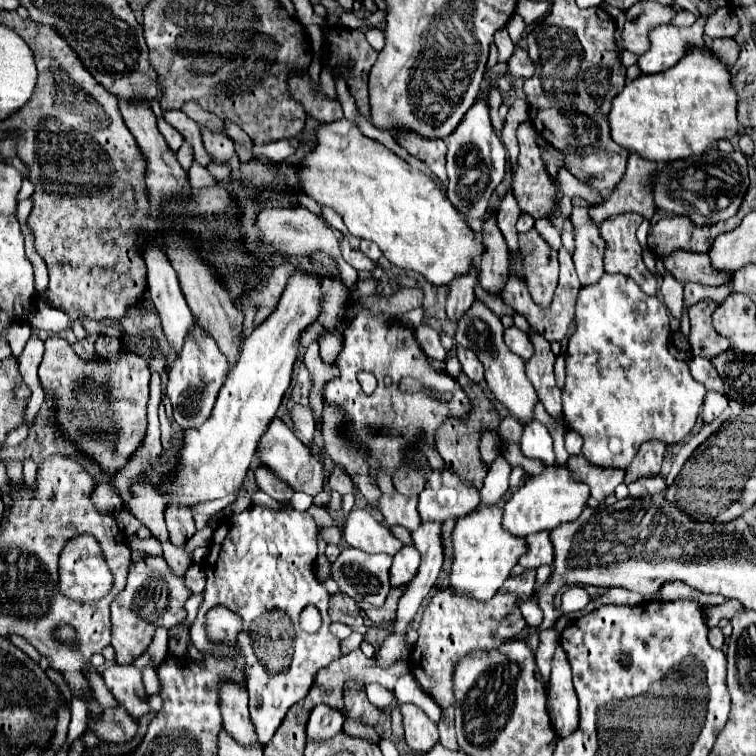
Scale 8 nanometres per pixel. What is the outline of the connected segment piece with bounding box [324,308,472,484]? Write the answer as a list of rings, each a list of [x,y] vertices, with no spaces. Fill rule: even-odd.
[[[360,308],[356,316],[346,324],[342,334],[342,350],[334,360],[334,366],[340,370],[338,378],[332,378],[324,388],[326,404],[338,408],[346,422],[338,428],[338,438],[346,444],[358,446],[364,452],[364,458],[370,466],[372,484],[376,484],[378,472],[388,472],[390,476],[400,470],[420,470],[428,480],[432,466],[428,462],[422,446],[436,450],[436,430],[446,418],[464,418],[470,414],[472,404],[468,394],[462,390],[456,378],[446,372],[434,370],[430,358],[420,348],[414,330],[404,326],[400,320],[372,314],[366,308]],[[358,372],[370,372],[376,376],[378,386],[374,394],[366,396],[358,382]],[[404,376],[416,378],[424,390],[414,394],[404,394],[398,390],[398,384]],[[452,392],[448,402],[442,402],[440,396]]]

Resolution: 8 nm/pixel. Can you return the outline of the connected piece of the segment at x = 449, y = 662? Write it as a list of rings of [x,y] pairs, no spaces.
[[[528,568],[520,576],[512,576],[504,582],[504,586],[494,594],[494,598],[480,602],[474,598],[456,596],[454,592],[440,590],[434,594],[430,604],[422,614],[422,622],[418,628],[418,642],[414,646],[416,668],[424,670],[424,676],[414,676],[422,690],[430,694],[440,708],[448,708],[454,704],[454,666],[470,654],[470,650],[494,650],[508,638],[516,636],[524,626],[524,616],[518,610],[520,598],[530,598],[536,582],[536,570]]]

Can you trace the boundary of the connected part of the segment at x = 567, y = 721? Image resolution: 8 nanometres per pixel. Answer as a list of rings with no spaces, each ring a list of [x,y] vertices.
[[[558,646],[552,658],[552,676],[548,682],[548,712],[558,736],[568,736],[578,726],[578,698],[572,688],[572,670],[566,652]]]

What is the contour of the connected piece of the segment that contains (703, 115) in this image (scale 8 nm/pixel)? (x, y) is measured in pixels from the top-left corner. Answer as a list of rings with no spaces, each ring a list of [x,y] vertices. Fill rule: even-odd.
[[[690,50],[676,66],[648,74],[646,78],[636,78],[626,82],[624,90],[614,98],[610,110],[610,136],[616,144],[626,150],[634,150],[646,160],[652,162],[670,162],[678,158],[690,158],[694,154],[706,152],[712,140],[732,138],[738,128],[736,120],[736,94],[730,86],[728,68],[716,60],[710,52]]]

